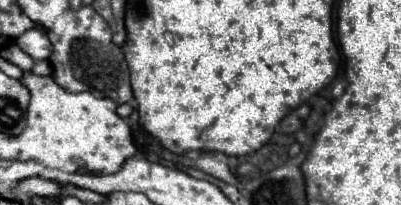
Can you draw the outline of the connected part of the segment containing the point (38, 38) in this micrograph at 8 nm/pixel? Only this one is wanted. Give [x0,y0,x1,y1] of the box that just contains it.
[16,28,52,60]

